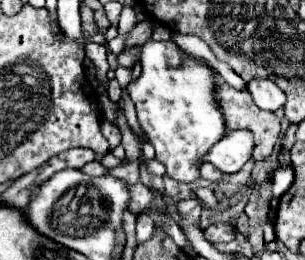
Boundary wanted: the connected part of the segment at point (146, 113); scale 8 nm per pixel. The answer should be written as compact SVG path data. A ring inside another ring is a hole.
M147 40L141 50L141 76L127 84L127 94L137 110L137 120L147 136L147 140L155 146L155 160L159 160L167 168L167 176L173 180L191 184L201 178L201 166L205 164L205 156L225 134L223 112L219 110L219 100L215 92L215 76L217 70L211 68L205 60L199 60L185 50L181 50L173 40L157 42Z

